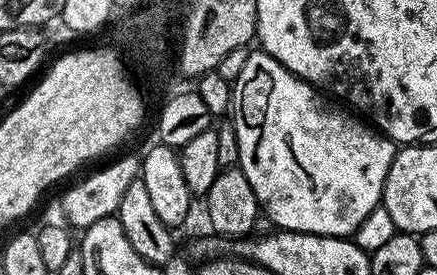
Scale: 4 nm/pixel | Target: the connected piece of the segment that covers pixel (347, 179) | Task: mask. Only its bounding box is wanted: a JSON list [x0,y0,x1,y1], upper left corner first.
[233,51,397,238]

